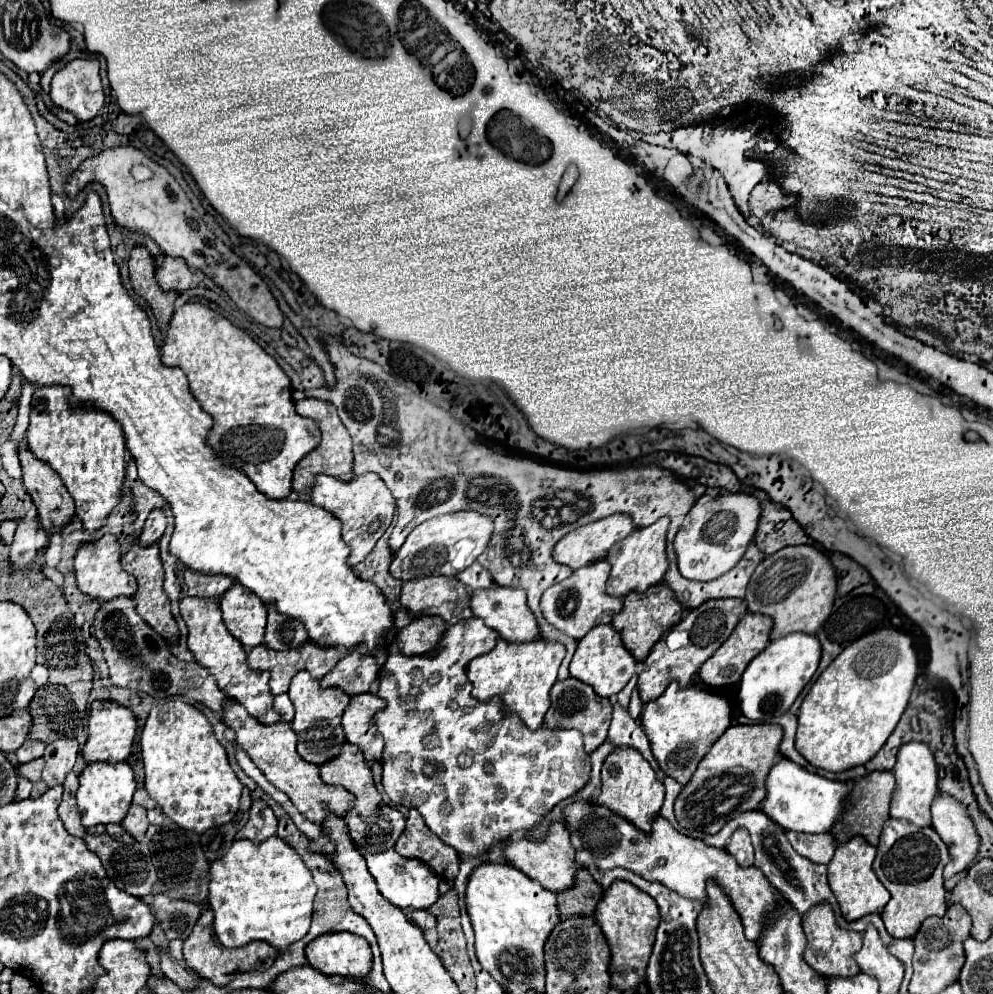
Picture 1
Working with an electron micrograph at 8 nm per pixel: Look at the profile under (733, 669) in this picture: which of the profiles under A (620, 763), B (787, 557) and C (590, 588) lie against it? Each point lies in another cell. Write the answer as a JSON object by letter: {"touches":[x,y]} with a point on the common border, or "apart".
{"A":"apart","B":{"touches":[766,615]},"C":"apart"}

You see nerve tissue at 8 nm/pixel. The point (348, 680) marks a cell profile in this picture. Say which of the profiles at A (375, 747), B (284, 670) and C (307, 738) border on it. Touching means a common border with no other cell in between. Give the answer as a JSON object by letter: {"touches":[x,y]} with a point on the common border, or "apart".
{"A":{"touches":[359,693]},"B":{"touches":[333,667]},"C":{"touches":[334,686]}}

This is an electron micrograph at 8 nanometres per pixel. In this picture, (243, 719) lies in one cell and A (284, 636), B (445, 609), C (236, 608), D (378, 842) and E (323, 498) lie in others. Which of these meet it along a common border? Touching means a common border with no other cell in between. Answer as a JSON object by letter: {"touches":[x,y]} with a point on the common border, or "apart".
{"A":"apart","B":"apart","C":"apart","D":{"touches":[338,785]},"E":"apart"}

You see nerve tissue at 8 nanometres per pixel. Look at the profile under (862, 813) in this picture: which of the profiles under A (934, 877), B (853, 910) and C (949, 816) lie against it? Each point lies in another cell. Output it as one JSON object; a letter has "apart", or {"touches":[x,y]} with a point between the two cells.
{"A":{"touches":[881,832]},"B":{"touches":[858,835]},"C":"apart"}

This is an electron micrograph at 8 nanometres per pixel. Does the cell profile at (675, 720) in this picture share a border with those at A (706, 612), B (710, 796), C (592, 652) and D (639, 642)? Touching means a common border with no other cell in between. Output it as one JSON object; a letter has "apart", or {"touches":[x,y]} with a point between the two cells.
{"A":{"touches":[666,688]},"B":{"touches":[706,753]},"C":"apart","D":"apart"}

